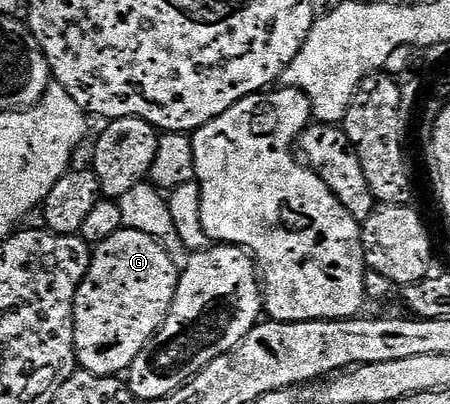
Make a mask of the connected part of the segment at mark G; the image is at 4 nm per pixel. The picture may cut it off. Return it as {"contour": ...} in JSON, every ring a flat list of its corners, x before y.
{"contour":[[123,227,114,238,106,238,106,242,95,245,92,261,88,267,88,272,84,276,84,281,78,286,78,294,74,298,74,342,76,343,76,362,83,371,99,376,120,376,127,373,128,367,138,358,138,354,152,341,152,335,164,326,164,320,167,318,168,309,171,306,172,299,175,296,177,277,177,261,172,260,164,244,159,239,140,233,136,229]]}

